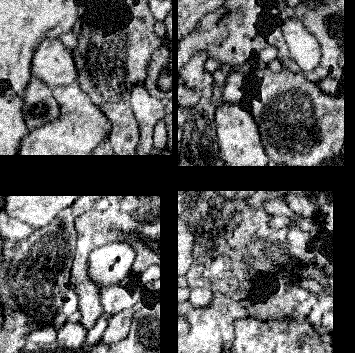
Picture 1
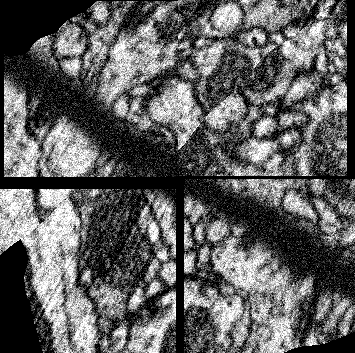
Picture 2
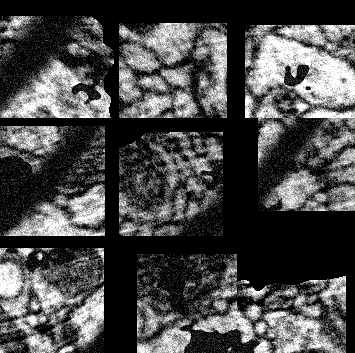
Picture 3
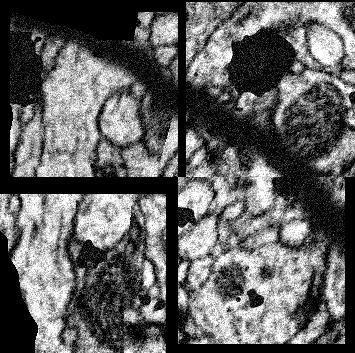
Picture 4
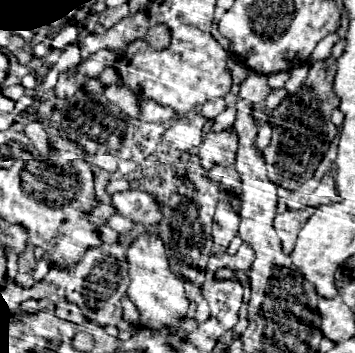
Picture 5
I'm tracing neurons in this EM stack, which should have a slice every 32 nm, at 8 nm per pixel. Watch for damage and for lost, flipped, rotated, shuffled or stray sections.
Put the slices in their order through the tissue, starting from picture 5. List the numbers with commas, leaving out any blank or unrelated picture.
5, 2, 3, 4, 1

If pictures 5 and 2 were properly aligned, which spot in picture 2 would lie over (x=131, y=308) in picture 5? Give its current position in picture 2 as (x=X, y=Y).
(x=188, y=73)

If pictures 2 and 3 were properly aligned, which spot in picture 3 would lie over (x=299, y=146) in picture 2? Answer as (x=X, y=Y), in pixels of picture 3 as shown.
(x=150, y=229)

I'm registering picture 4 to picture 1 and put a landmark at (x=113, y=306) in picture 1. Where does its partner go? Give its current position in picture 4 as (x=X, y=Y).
(x=188, y=258)

